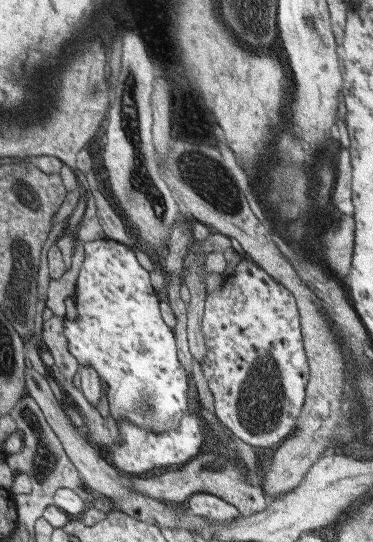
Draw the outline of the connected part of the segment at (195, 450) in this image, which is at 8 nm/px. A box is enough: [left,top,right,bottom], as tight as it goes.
[64,238,204,477]

